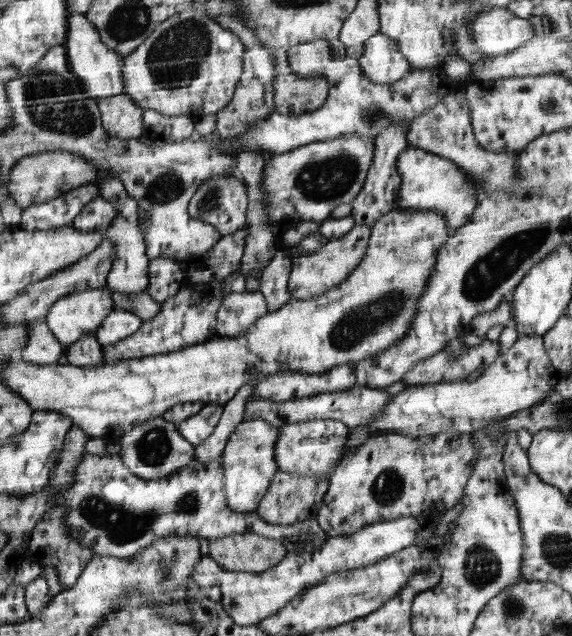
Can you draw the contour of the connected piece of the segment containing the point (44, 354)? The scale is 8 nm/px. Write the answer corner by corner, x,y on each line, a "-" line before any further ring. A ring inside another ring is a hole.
41,318
34,323
28,323
29,343
16,355
16,358
33,364
56,364
62,357
65,347
50,331
46,319

